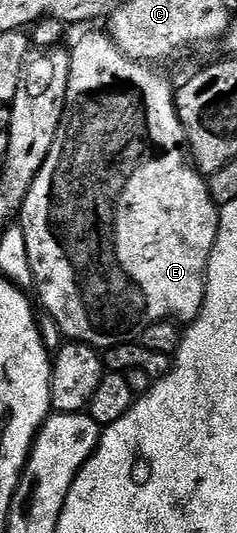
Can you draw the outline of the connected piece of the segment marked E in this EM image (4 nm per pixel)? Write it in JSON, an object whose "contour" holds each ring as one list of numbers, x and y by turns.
{"contour":[[101,32,101,34,85,34,85,35,83,35,83,36,82,36,82,38,81,38,81,39,79,39,79,40,78,40,78,42,77,42,77,43,75,43,75,44,74,44,74,46,71,46,71,53,70,53,70,56,69,56,69,87,68,87,68,88,67,88,67,100,66,100,66,101,65,101,65,117,64,117,64,122,63,122,63,133,62,133,62,134,61,134,61,135,60,135,60,136,58,136,58,138,56,138,56,139,55,139,55,141,53,141,53,147,52,147,52,148,51,148,51,152,50,152,50,153,49,153,49,155,48,155,48,156,47,156,47,160,46,160,46,161,45,161,45,163,44,163,44,164,43,164,43,168,42,168,42,169,41,169,41,171,40,171,40,172,39,172,39,173,37,173,37,175,36,175,36,176,35,176,35,180,34,180,34,181,33,181,33,183,32,183,32,184,31,184,31,188,30,188,30,189,29,189,29,191,28,191,28,192,27,192,27,196,26,196,26,197,25,197,25,203,23,203,23,204,22,204,22,206,21,206,21,209,20,209,20,211,19,211,19,217,21,217,21,219,19,219,19,225,20,225,20,227,21,227,21,231,23,231,23,232,24,232,24,233,25,233,25,235,26,235,26,236,27,236,27,260,31,260,31,272,32,272,32,273,33,273,33,280,32,280,32,285,33,285,33,286,34,286,34,287,36,287,36,286,37,286,37,298,38,298,38,299,37,299,37,298,36,298,36,301,37,301,37,302,38,302,38,303,39,303,39,306,40,306,40,302,39,302,39,301,41,301,41,306,42,306,42,308,43,308,43,309,45,309,45,311,44,311,44,313,45,313,45,314,46,314,46,315,48,315,48,317,50,317,50,318,52,318,52,320,53,320,53,323,55,323,55,325,57,325,57,326,58,326,58,328,60,328,60,329,61,329,61,332,62,332,62,335,64,335,64,337,65,337,65,338,66,338,66,339,69,339,69,340,72,340,72,341,74,341,74,342,86,342,86,343,87,343,87,344,88,344,88,345,89,345,89,346,95,346,95,347,98,347,98,348,108,348,108,347,110,347,110,346,120,346,120,345,121,345,121,343,123,343,123,342,128,342,128,341,130,341,130,340,133,340,133,339,136,339,136,338,137,338,137,337,138,337,138,335,140,335,140,333,141,333,141,331,142,331,142,330,146,330,146,328,148,328,148,326,150,326,150,325,151,325,151,324,155,324,155,323,156,323,156,322,164,322,164,321,166,321,166,320,176,320,176,321,177,321,177,322,178,322,178,323,181,323,181,324,188,324,188,323,190,323,190,322,192,322,192,321,193,321,193,319,194,319,194,318,196,318,196,317,197,317,197,314,198,314,198,312,200,312,200,310,201,310,201,305,203,305,203,303,204,303,204,302,205,302,205,273,206,273,206,272,207,272,207,264,208,264,208,263,209,263,209,261,210,261,210,260,211,260,211,248,215,248,215,240,216,240,216,239,217,239,217,233,218,233,218,232,219,232,219,220,220,220,220,219,221,219,221,216,220,216,220,213,219,213,219,207,218,207,218,205,217,205,217,203,216,203,216,202,214,202,214,200,213,200,213,198,212,198,212,196,211,196,211,195,209,195,209,184,208,184,208,181,206,181,206,179,205,179,205,178,204,178,204,177,203,177,203,175,202,175,202,173,201,173,201,171,200,171,200,170,198,170,198,169,197,169,197,167,196,167,196,166,194,166,194,165,193,165,193,163,192,163,192,161,191,161,191,155,190,155,190,153,189,153,189,151,188,151,188,149,187,149,187,143,186,143,186,141,185,141,185,129,184,129,184,128,183,128,183,124,182,124,182,123,181,123,181,121,180,121,180,120,179,120,179,116,178,116,178,115,177,115,177,99,176,99,176,97,175,97,175,90,174,90,174,87,173,87,173,86,172,86,172,85,171,85,171,86,170,86,170,87,169,87,169,82,168,82,168,80,167,80,167,79,165,79,165,78,164,78,164,76,163,76,163,75,161,75,161,74,156,74,156,72,155,72,155,71,153,71,153,70,152,70,152,68,154,68,154,67,153,67,153,66,152,66,152,65,149,65,149,64,146,64,146,63,145,63,145,62,144,62,144,61,137,61,137,60,135,60,135,59,129,59,129,58,128,58,128,56,127,56,127,55,124,55,124,54,123,54,123,52,121,52,121,51,120,51,120,50,119,50,119,48,118,48,118,47,117,47,117,46,116,46,116,44,115,44,115,43,114,43,114,42,113,42,113,41,112,41,112,39,111,39,111,38,110,38,110,37,109,37,109,35,108,35,108,33,105,33,105,32]]}

